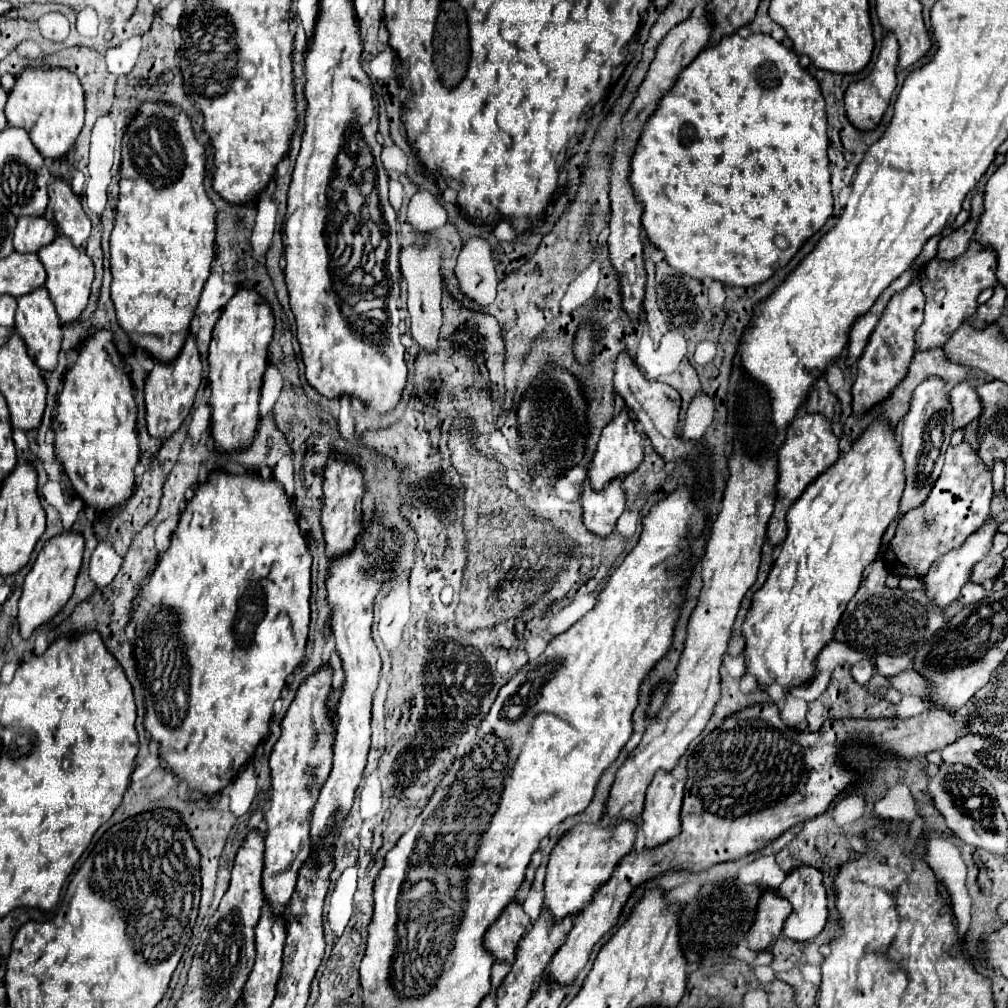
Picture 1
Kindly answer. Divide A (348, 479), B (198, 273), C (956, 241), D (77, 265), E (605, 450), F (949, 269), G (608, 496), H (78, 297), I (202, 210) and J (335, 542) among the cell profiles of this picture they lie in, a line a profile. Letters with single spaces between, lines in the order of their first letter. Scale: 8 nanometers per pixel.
A J
B I
C
D H
E
F
G

